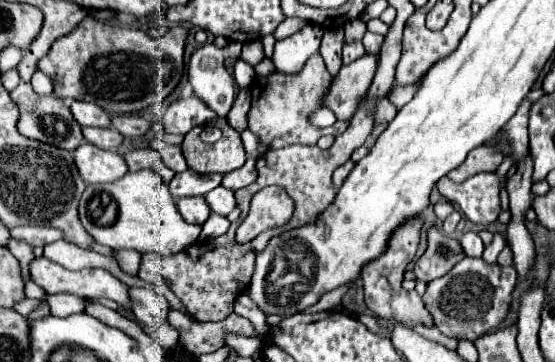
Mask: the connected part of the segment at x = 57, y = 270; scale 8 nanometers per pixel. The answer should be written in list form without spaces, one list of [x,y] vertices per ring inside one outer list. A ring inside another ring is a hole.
[[[38,257],[30,263],[30,275],[46,293],[72,293],[84,299],[106,297],[120,305],[130,303],[128,287],[104,269],[70,271],[46,257]]]

